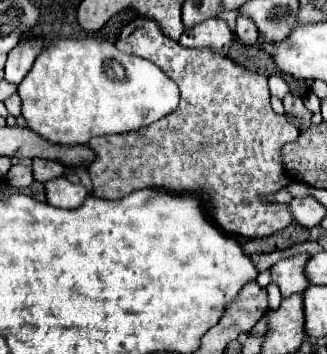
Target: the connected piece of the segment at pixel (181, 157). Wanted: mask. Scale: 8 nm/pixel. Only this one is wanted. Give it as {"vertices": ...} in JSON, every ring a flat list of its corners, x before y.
{"vertices":[[143,17,123,27,117,39,117,49,127,55,145,57,159,69,163,69,179,87,181,103,173,113,169,113,161,121,151,123,149,127,141,127,133,133,95,137,89,141,89,147,97,155,97,159,89,165,95,195,101,199,121,199,131,191,143,187,163,187,171,193,197,191,211,205,211,217,219,221,219,227,231,235,239,235,245,239,267,237,291,225,293,215,289,211,289,205,265,203,265,199,291,183,281,163,281,147,297,139,299,129,271,109,267,77,233,63,229,57,217,55,211,49,187,49,163,35,153,19]]}

